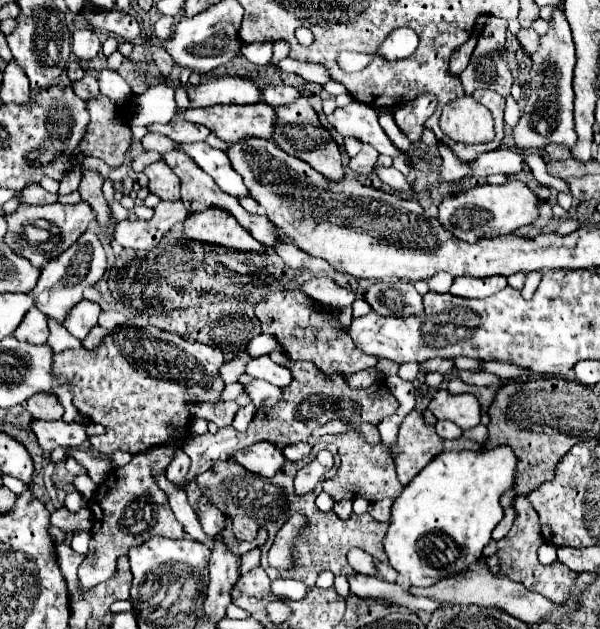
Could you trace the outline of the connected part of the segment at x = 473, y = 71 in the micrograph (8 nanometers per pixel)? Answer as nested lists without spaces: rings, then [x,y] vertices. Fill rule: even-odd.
[[[490,16],[486,30],[478,38],[478,46],[470,58],[470,64],[460,74],[466,94],[472,94],[478,88],[490,88],[500,96],[510,94],[514,82],[508,64],[502,60],[500,50],[506,42],[508,22],[504,18]]]

